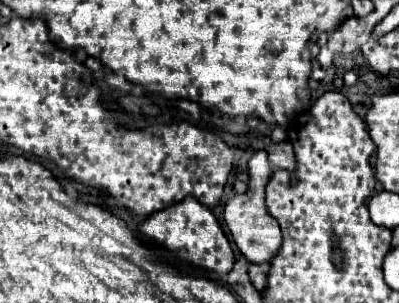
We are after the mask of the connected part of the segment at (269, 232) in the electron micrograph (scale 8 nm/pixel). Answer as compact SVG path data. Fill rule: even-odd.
M257 151L249 161L249 191L241 195L239 201L227 201L225 205L225 223L231 231L231 237L239 251L249 263L271 263L281 247L281 229L277 219L273 219L265 207L265 185L271 175L271 167L265 151Z

